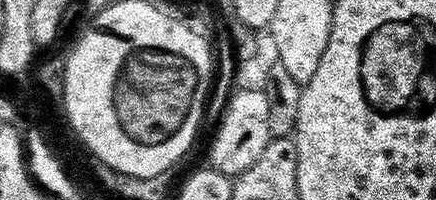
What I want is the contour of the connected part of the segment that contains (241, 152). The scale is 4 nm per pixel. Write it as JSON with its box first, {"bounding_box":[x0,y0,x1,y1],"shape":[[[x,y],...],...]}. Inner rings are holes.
{"bounding_box":[209,90,274,177],"shape":[[[264,90],[239,91],[226,102],[225,110],[220,116],[221,128],[218,129],[217,136],[213,139],[213,148],[209,151],[209,159],[213,162],[210,163],[212,170],[230,177],[247,174],[257,164],[259,157],[267,153],[270,143],[274,140],[268,94]]]}

